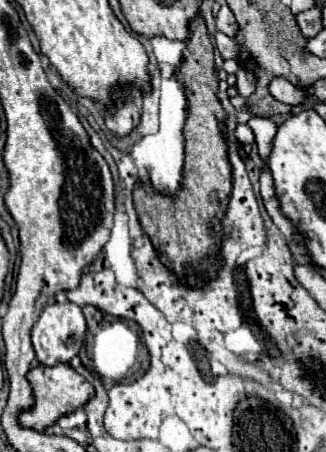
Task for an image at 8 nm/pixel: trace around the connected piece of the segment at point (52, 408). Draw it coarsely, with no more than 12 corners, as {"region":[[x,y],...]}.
{"region":[[37,365],[27,379],[35,395],[19,423],[45,431],[93,397],[71,365]]}

